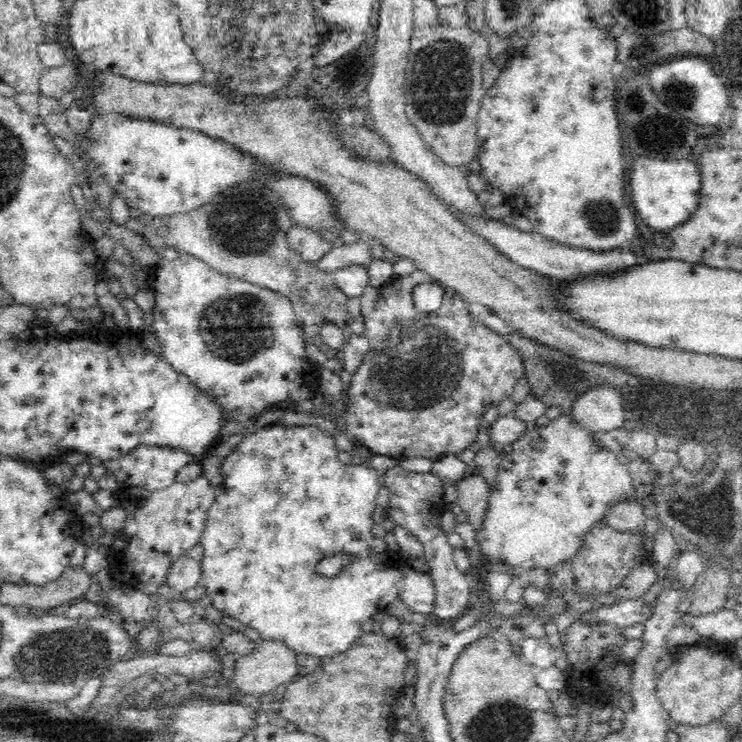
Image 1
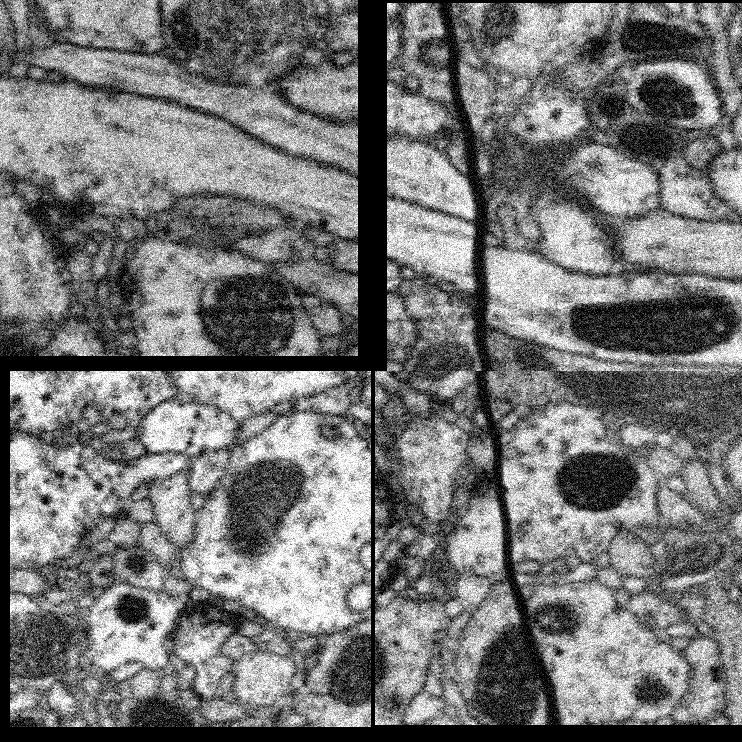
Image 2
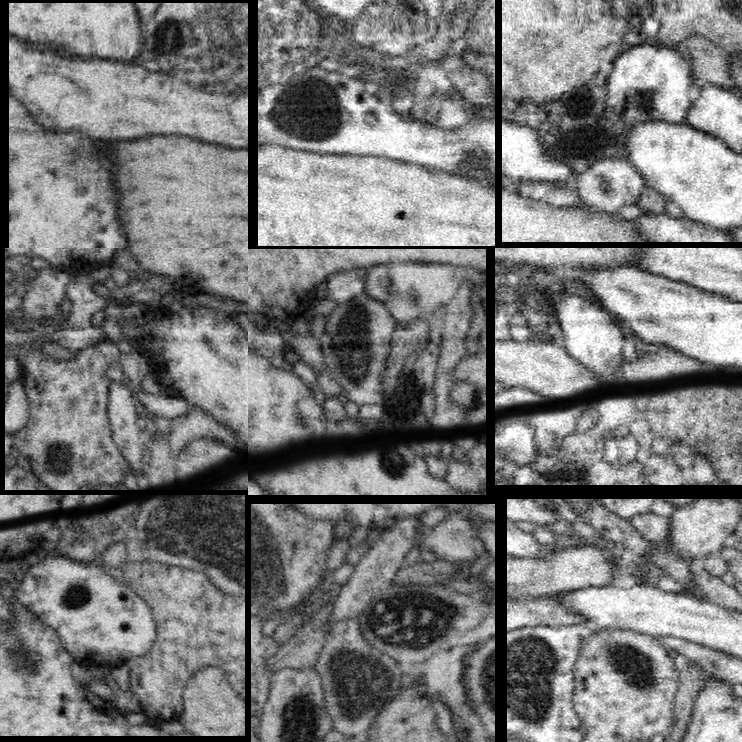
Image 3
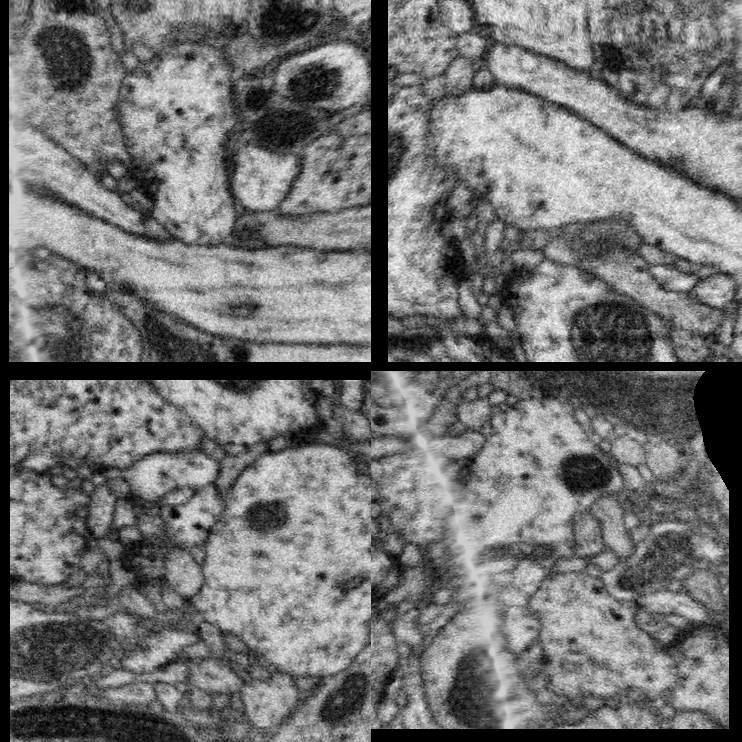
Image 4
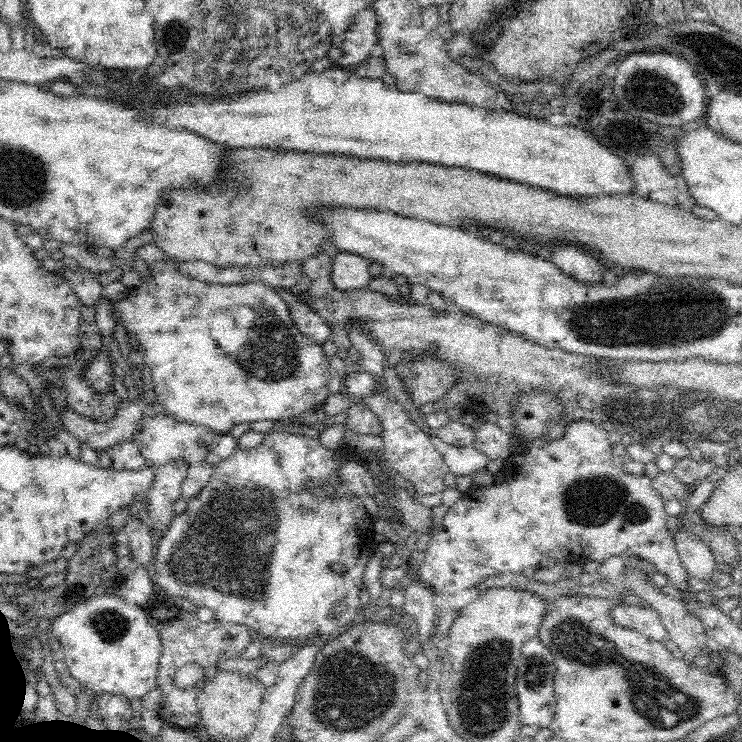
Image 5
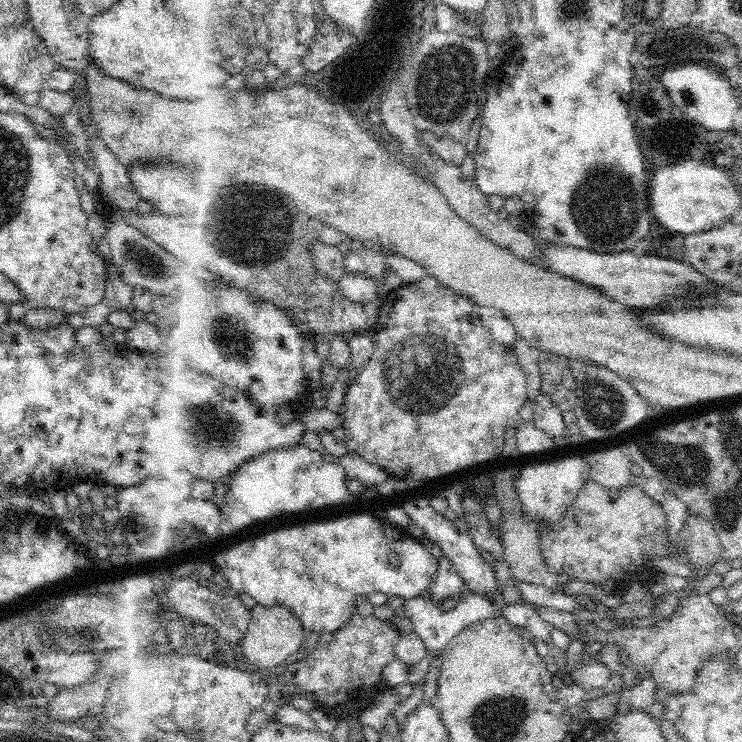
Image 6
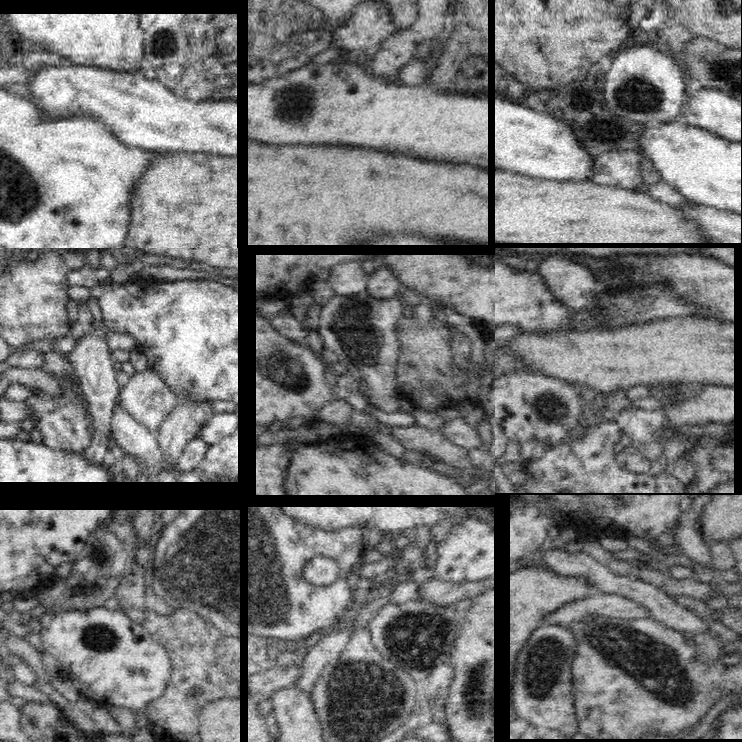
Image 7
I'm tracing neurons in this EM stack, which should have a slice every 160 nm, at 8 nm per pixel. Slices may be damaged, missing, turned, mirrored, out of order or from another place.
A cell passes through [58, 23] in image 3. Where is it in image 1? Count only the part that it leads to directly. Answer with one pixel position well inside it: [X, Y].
[125, 14]

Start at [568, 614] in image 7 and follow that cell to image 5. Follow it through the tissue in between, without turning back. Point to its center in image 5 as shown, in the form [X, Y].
[642, 619]

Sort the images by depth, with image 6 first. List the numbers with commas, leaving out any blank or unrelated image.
6, 1, 4, 2, 5, 7, 3

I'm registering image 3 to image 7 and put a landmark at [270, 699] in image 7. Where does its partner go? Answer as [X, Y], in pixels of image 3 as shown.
[260, 685]

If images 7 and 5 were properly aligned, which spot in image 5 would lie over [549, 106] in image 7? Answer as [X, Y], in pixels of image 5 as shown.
[546, 110]

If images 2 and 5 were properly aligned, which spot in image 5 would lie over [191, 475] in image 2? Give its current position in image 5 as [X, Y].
[176, 491]

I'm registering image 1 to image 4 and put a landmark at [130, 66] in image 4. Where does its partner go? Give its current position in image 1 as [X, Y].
[497, 77]

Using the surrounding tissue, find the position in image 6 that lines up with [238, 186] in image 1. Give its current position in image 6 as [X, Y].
[241, 191]

